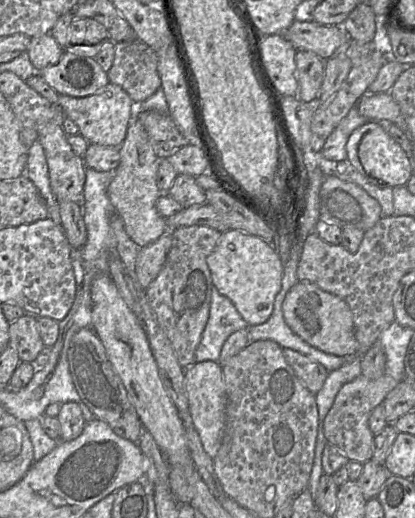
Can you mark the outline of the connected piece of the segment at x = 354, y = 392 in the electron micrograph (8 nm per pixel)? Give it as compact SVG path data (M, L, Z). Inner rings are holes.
M387 373L376 380L370 380L361 374L344 384L324 419L323 430L327 443L337 447L350 461L364 464L373 459L376 463L384 465L399 432L394 424L388 424L382 432L374 435L369 428L369 417L397 384L398 382Z

